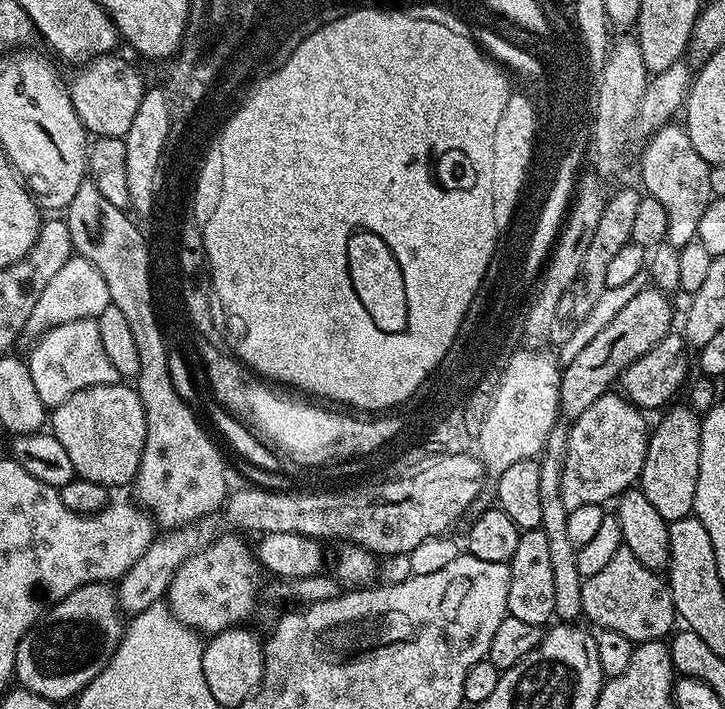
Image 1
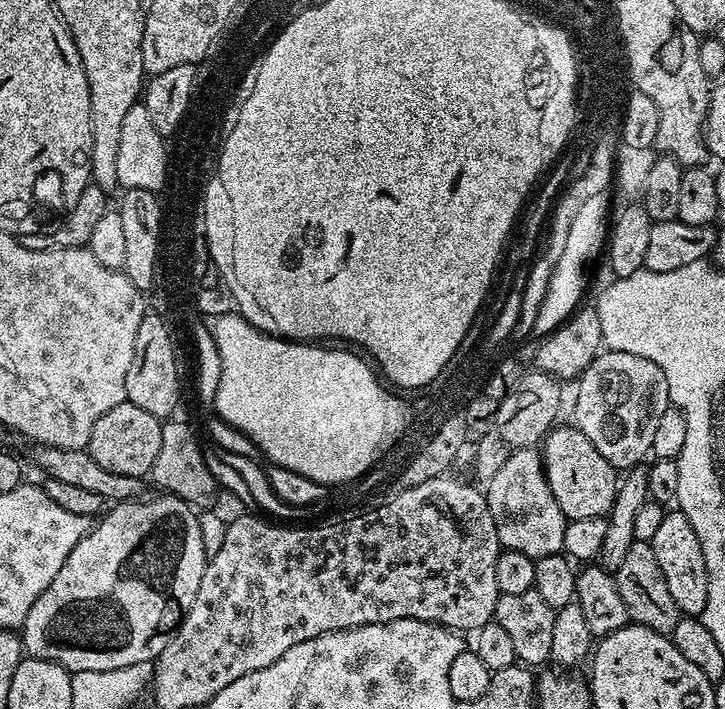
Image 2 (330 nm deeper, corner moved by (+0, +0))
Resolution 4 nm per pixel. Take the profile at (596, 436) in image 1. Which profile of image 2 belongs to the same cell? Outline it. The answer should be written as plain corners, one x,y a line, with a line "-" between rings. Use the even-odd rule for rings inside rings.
536,448
509,451
502,470
498,470
498,474
487,481
486,495
498,538
504,548
513,548
533,558
564,552
566,521
558,502
554,502
554,494
547,480
544,479
544,462

